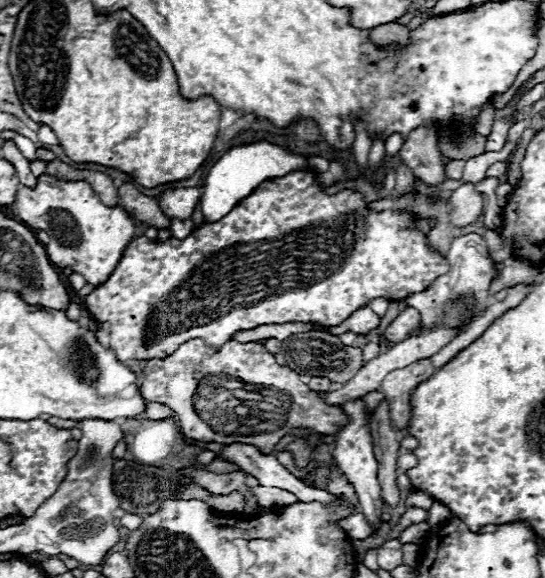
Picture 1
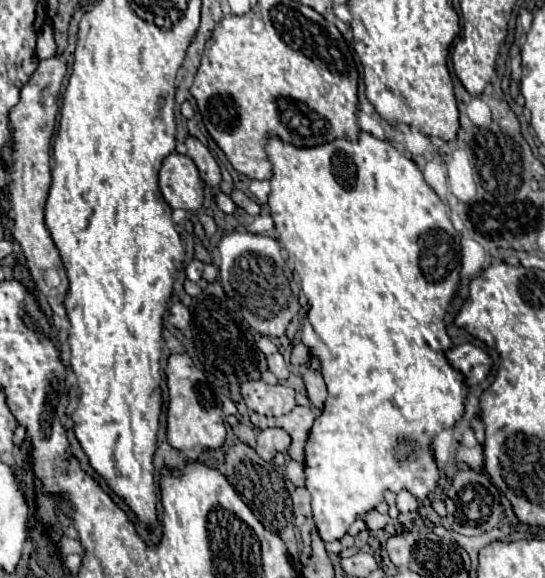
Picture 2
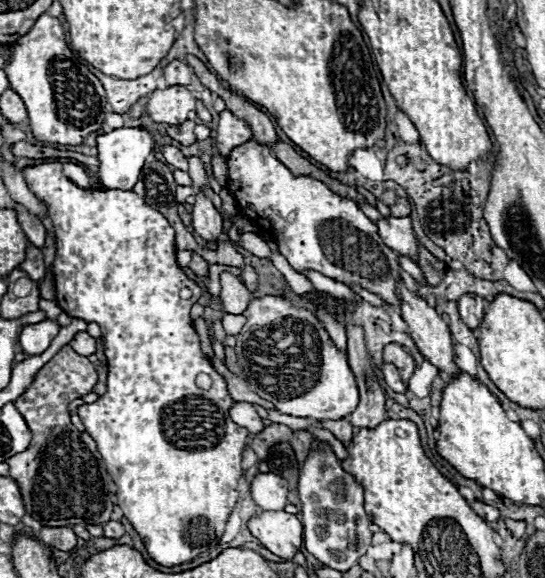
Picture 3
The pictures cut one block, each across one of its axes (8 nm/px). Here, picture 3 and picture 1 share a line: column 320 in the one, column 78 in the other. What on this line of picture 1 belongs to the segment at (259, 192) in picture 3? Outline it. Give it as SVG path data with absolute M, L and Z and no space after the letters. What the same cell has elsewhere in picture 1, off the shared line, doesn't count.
M48 174L38 178L34 190L26 186L18 190L12 212L26 226L44 230L54 238L52 250L46 250L46 254L56 266L82 274L86 282L94 286L108 280L136 232L128 212L120 206L104 206L88 182L64 182Z

